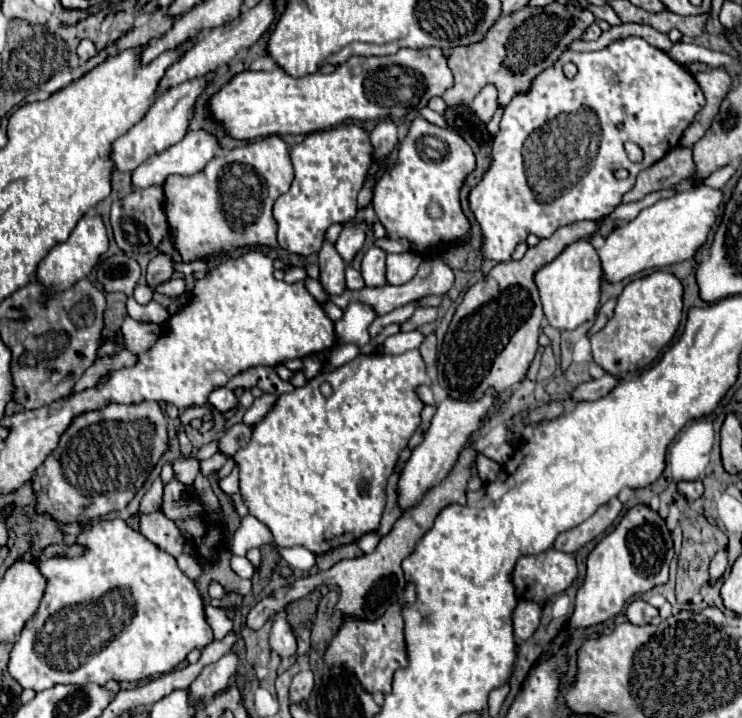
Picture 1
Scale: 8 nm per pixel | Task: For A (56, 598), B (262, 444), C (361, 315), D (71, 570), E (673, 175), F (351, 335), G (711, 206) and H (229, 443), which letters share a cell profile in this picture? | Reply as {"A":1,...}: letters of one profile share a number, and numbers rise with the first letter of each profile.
{"A":1,"B":2,"C":3,"D":1,"E":4,"F":3,"G":5,"H":6}

